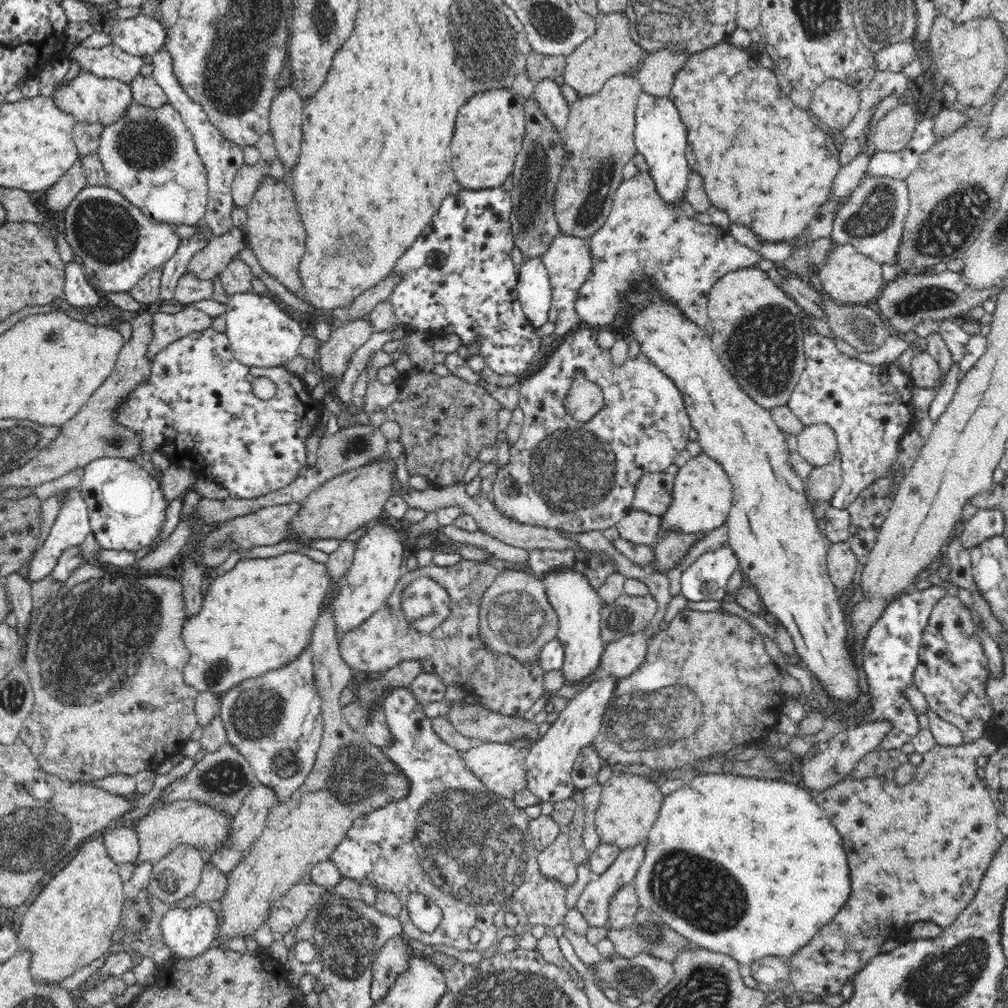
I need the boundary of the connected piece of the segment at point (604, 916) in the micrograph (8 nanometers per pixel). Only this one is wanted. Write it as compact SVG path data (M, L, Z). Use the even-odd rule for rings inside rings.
M646 843L622 849L606 872L599 874L597 880L587 882L574 908L582 913L588 926L610 928L611 900L623 886L634 882L638 868L644 862L644 848Z

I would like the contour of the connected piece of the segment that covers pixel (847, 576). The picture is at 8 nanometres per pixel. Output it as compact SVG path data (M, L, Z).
M847 542L830 545L827 554L827 565L836 592L848 597L850 595L850 586L854 582L856 568L858 568L858 562Z

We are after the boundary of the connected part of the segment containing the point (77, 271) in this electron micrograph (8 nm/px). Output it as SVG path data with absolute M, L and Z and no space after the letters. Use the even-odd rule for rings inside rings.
M77 260L65 268L65 289L62 298L71 307L82 312L84 309L99 306L101 292L92 286L84 274L83 266Z

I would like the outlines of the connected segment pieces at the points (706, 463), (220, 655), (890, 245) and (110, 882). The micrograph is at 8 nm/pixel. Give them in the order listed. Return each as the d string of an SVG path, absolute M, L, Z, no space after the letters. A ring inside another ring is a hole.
M701 453L692 458L675 474L672 501L661 518L660 539L668 534L703 534L707 535L726 525L733 502L733 487L722 466Z
M298 552L272 558L240 560L231 570L206 580L208 586L201 610L192 618L186 618L182 628L182 640L190 653L183 668L183 677L186 685L198 692L210 691L219 695L242 680L282 668L284 664L292 662L302 648L308 647L314 622L330 588L326 565Z
M864 172L858 186L846 196L846 200L841 202L836 210L832 222L830 239L837 245L850 244L856 251L869 256L872 261L886 263L896 267L896 248L902 239L902 228L904 228L904 218L908 214L909 208L908 187L903 180L893 179L886 176L874 176L869 172Z
M96 837L90 838L80 846L78 852L76 852L76 855L69 863L48 881L36 898L31 903L28 903L28 910L20 915L22 920L20 920L21 925L17 933L17 942L19 943L20 951L31 953L29 972L31 973L32 979L37 984L54 985L72 976L99 957L104 957L105 953L108 953L109 949L116 944L114 943L114 934L116 934L116 928L118 928L119 922L121 921L121 912L125 904L125 894L123 892L124 884L120 879L120 874L118 873L118 867L116 867L116 865L112 857L108 854L108 851L106 851L104 844L97 841Z

